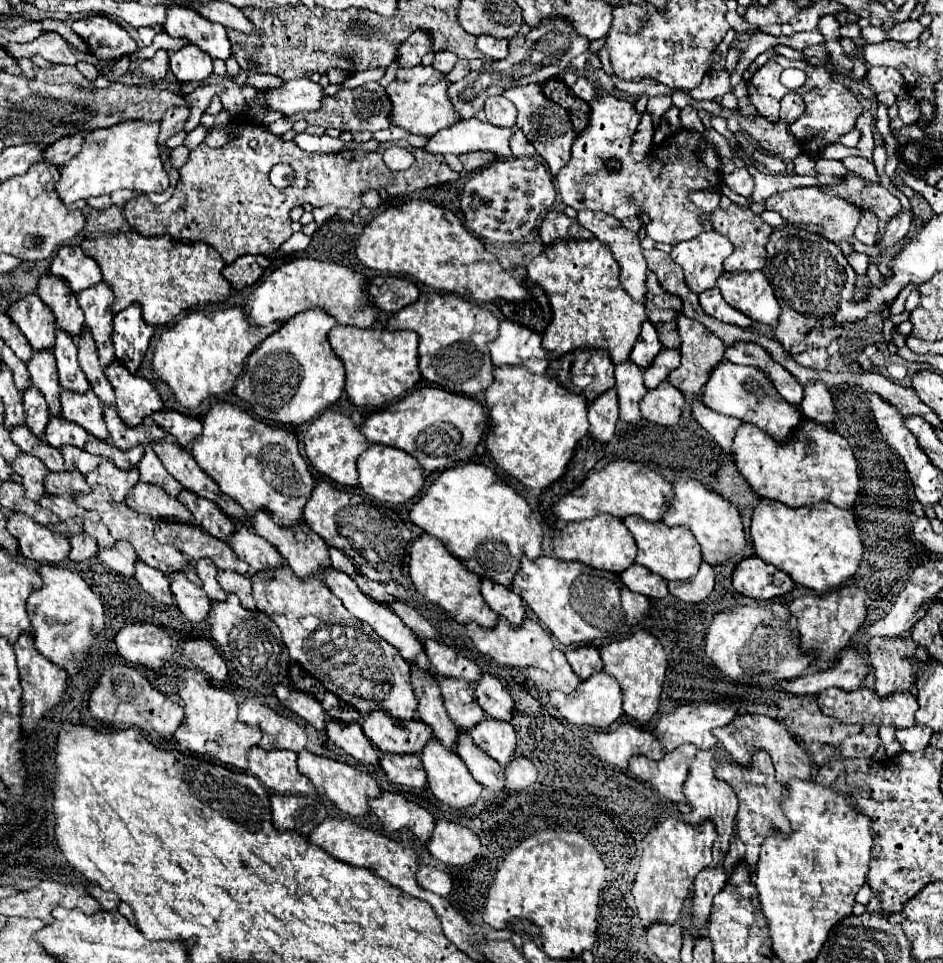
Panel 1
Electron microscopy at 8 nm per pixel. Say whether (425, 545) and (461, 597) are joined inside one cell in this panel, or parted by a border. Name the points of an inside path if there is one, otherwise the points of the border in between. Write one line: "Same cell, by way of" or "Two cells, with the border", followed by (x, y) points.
Same cell, by way of (456, 589)

